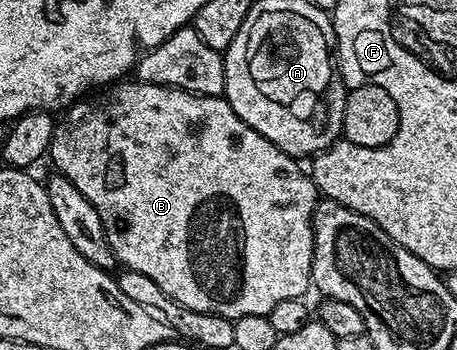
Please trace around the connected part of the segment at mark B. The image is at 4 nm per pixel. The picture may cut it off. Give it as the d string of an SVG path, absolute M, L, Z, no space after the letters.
M122 80L74 102L61 116L53 127L48 157L53 158L57 165L54 167L59 173L67 176L67 180L71 180L71 184L75 184L75 188L79 188L79 192L83 192L83 196L95 204L95 212L99 212L99 220L103 220L113 254L124 269L143 272L147 280L155 280L155 284L159 284L159 288L163 288L163 292L183 308L234 320L256 314L268 315L271 308L283 300L306 297L305 293L311 290L313 281L313 213L319 201L317 186L312 177L306 171L304 174L297 167L300 165L285 154L282 147L276 146L246 124L224 96L212 98L176 90L174 86Z

